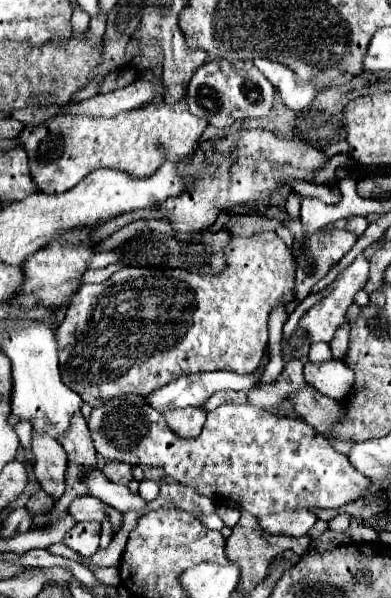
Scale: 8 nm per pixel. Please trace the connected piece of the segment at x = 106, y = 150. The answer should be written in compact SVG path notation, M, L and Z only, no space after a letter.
M186 100L172 106L148 104L138 110L120 112L114 118L60 114L36 128L24 128L18 144L30 158L30 176L44 194L60 194L74 188L84 176L98 168L114 168L132 178L152 176L162 162L188 160L208 122L190 114Z

